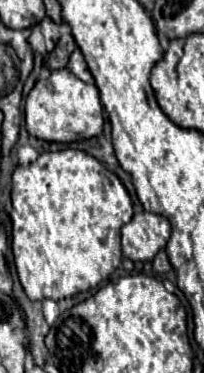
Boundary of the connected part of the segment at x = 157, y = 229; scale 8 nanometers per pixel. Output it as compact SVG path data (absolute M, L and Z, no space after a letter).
M138 213L122 227L122 253L132 261L152 261L170 239L172 227L166 217Z

